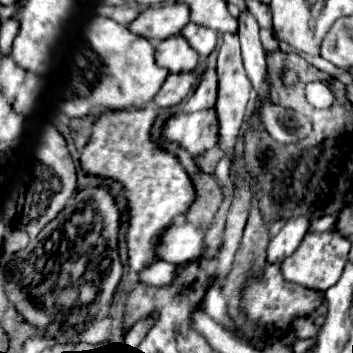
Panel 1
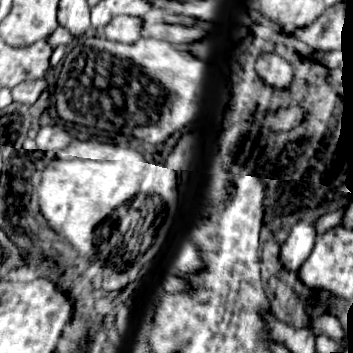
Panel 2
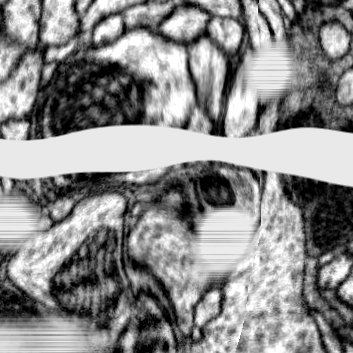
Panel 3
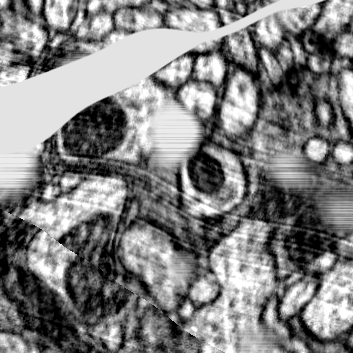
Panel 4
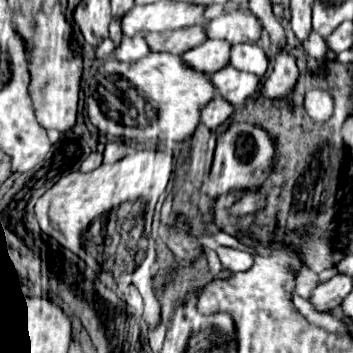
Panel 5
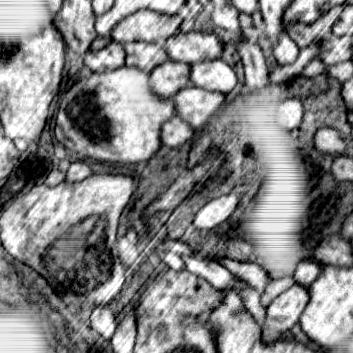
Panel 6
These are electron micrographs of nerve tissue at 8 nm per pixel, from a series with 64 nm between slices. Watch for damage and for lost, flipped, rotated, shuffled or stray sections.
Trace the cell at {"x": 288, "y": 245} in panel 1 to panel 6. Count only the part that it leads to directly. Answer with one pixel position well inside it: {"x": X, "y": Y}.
{"x": 282, "y": 315}

